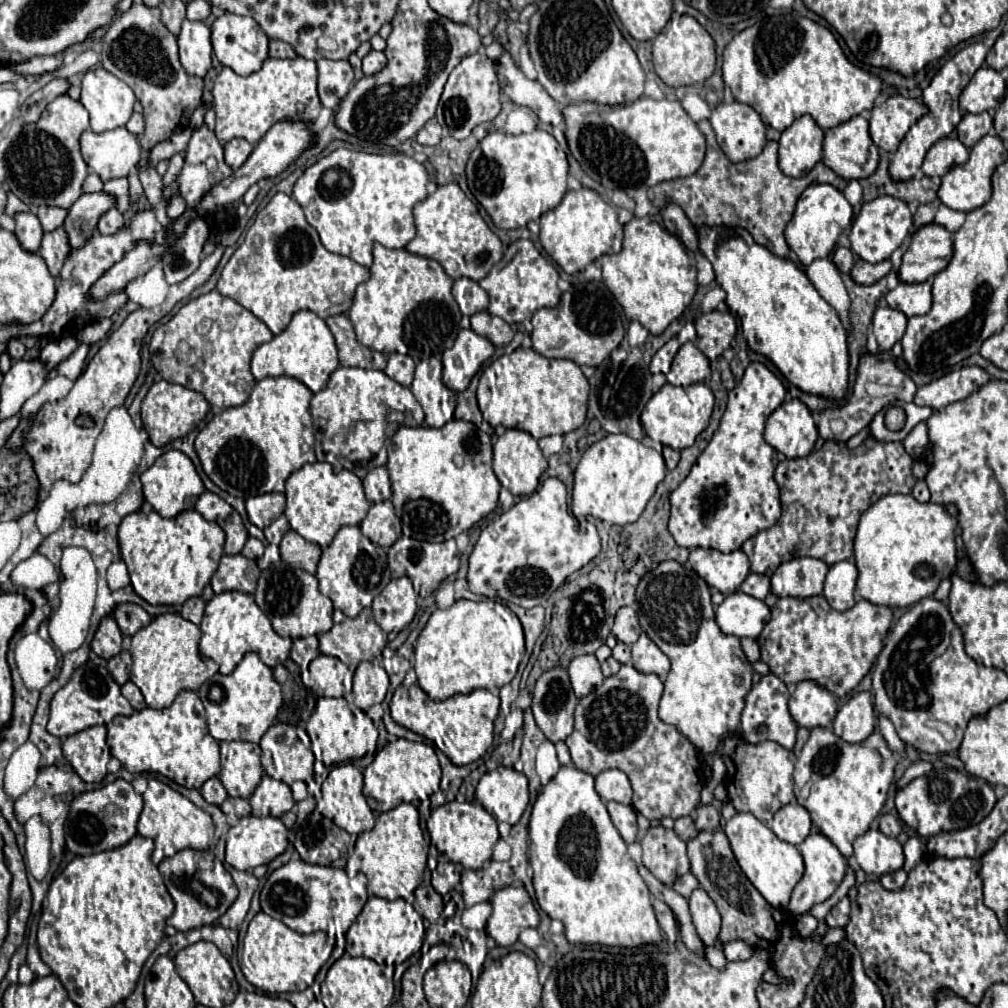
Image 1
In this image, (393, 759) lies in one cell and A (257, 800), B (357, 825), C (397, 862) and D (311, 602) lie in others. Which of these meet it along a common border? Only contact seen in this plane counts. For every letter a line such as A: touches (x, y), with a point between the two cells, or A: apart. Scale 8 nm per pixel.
A: apart
B: touches (364, 795)
C: touches (394, 807)
D: apart

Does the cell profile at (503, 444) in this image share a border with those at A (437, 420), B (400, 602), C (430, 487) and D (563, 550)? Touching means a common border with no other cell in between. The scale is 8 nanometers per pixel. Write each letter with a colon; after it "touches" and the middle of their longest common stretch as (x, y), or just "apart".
A: apart
B: apart
C: touches (492, 466)
D: touches (532, 492)

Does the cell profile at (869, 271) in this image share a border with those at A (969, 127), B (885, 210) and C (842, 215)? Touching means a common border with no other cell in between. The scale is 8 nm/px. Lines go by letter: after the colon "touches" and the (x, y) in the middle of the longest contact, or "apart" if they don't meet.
A: apart
B: touches (870, 261)
C: apart

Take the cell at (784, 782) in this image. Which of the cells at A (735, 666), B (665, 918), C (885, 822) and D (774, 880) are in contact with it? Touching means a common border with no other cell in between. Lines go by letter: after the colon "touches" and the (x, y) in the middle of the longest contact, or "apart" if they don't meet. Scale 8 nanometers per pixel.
A: touches (722, 737)
B: apart
C: apart
D: touches (754, 816)

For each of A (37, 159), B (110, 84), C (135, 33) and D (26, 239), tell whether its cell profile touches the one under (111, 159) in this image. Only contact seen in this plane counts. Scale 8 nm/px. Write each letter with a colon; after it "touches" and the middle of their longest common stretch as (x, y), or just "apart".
A: touches (81, 153)
B: touches (106, 130)
C: touches (140, 144)
D: apart

